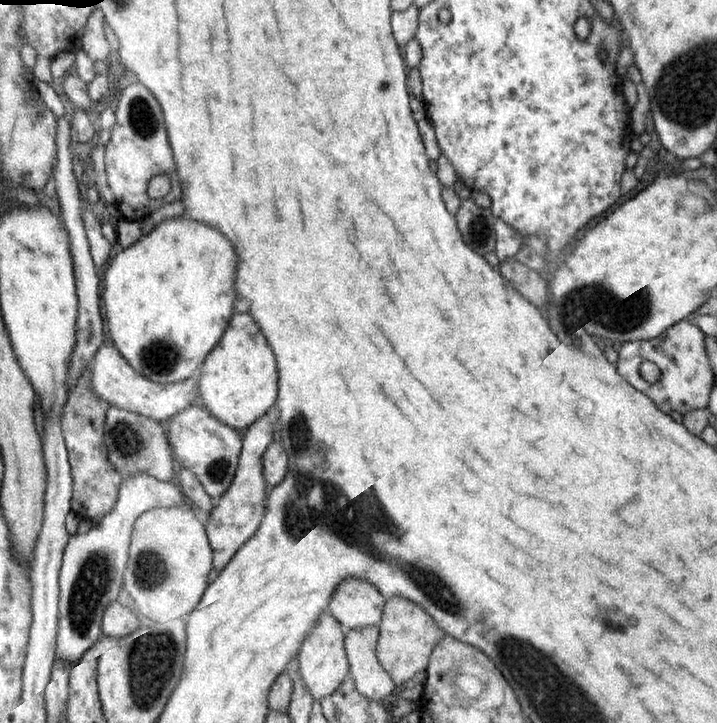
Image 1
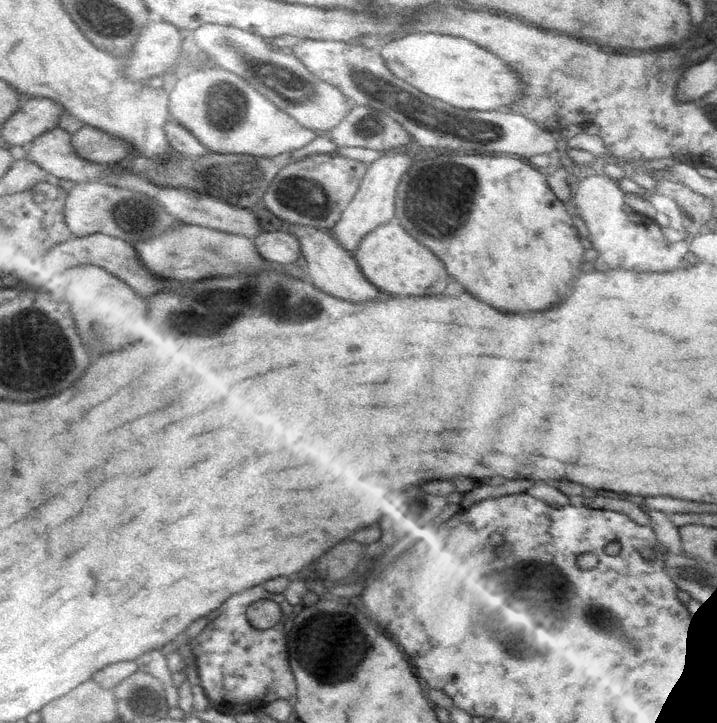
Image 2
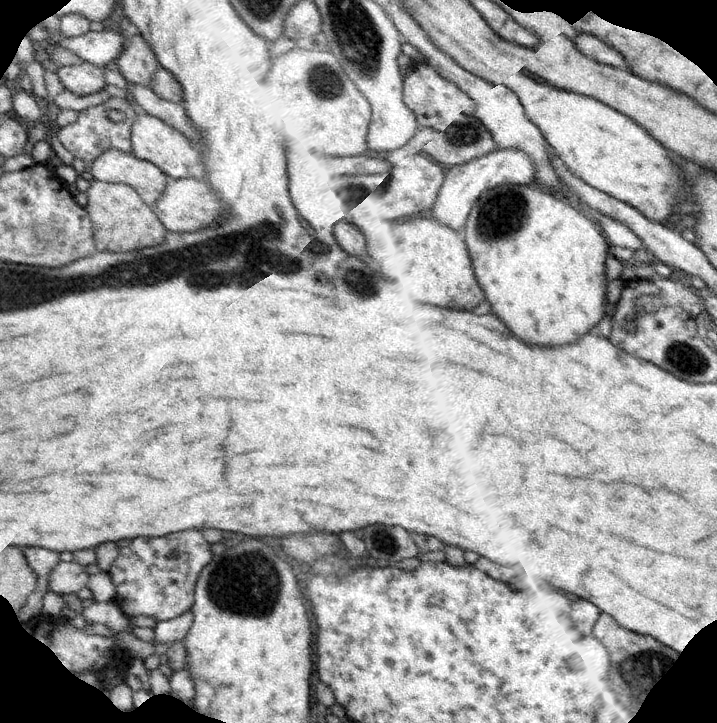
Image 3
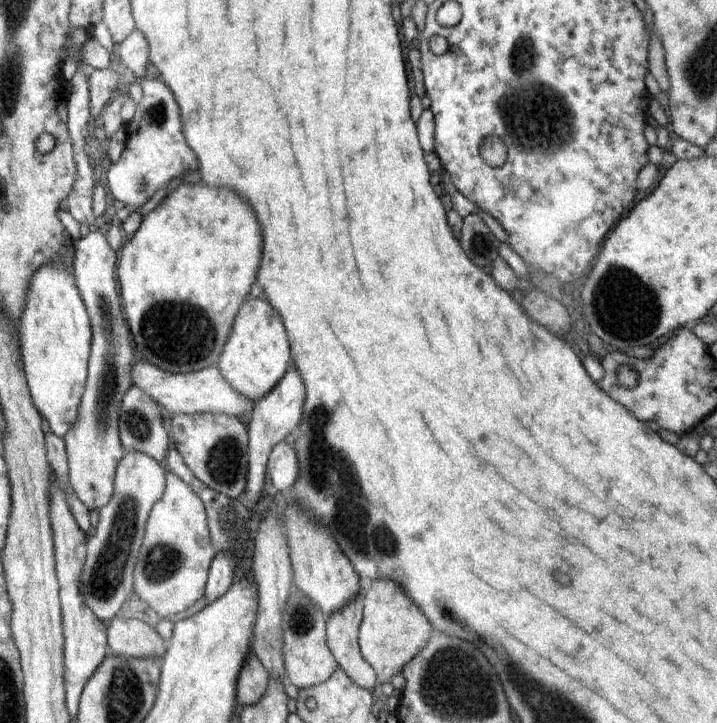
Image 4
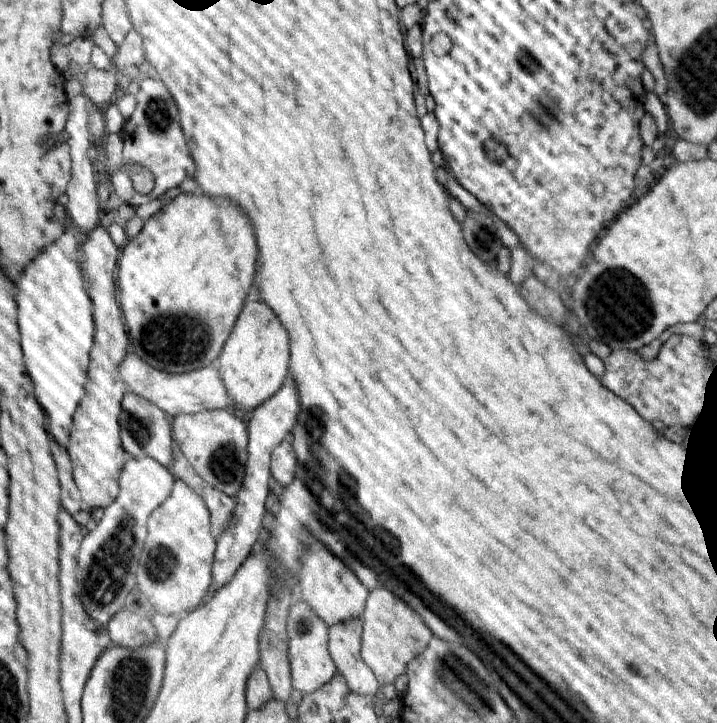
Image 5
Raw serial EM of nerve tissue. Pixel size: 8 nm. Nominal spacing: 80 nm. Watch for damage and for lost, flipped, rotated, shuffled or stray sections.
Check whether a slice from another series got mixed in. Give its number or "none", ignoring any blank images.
none

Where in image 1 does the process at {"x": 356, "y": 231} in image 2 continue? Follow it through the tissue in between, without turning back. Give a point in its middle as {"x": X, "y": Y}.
{"x": 116, "y": 380}

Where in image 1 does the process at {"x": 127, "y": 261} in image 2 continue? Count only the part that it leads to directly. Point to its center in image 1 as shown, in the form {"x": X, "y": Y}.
{"x": 373, "y": 680}

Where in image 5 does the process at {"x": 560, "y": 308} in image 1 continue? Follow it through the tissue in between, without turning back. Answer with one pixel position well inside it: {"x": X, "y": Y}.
{"x": 662, "y": 264}

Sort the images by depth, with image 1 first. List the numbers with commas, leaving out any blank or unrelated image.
1, 3, 5, 4, 2

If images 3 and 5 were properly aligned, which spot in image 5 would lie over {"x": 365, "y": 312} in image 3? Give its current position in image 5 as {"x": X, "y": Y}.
{"x": 329, "y": 399}

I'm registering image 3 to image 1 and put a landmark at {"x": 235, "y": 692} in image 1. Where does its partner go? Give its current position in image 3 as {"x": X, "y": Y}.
{"x": 191, "y": 54}

